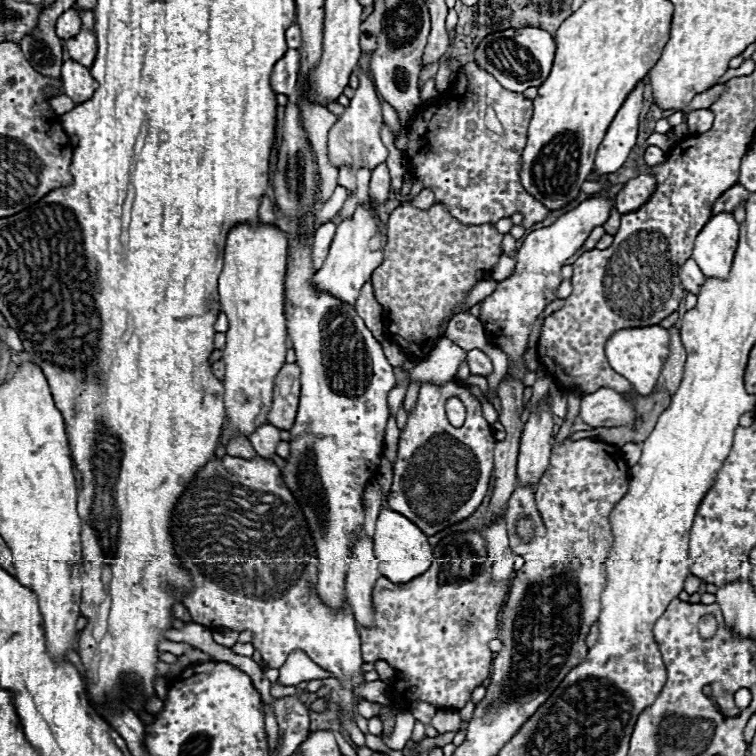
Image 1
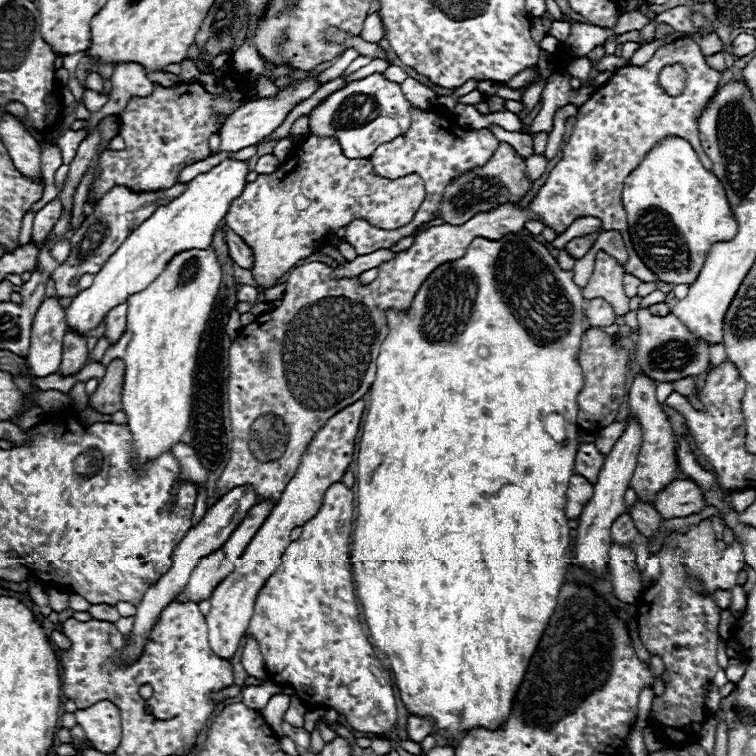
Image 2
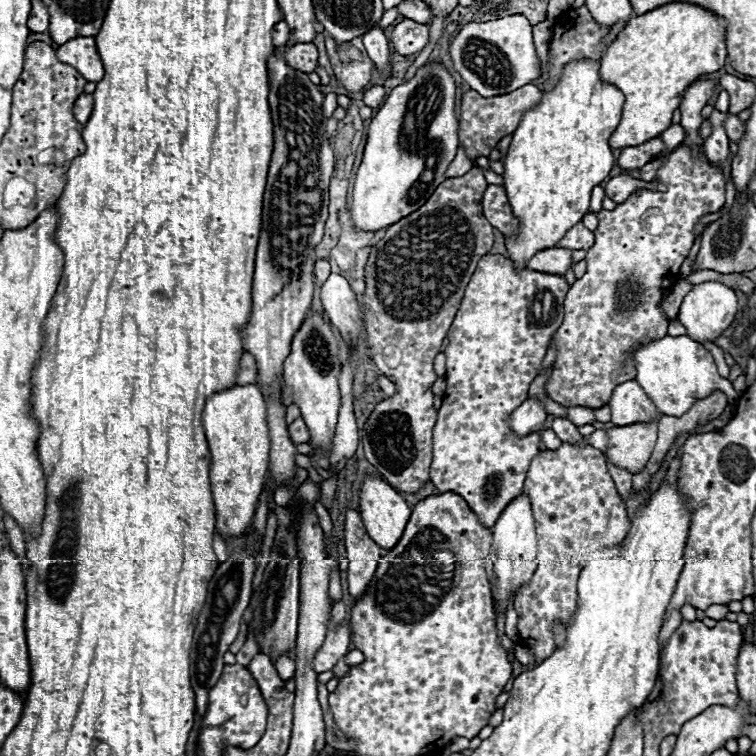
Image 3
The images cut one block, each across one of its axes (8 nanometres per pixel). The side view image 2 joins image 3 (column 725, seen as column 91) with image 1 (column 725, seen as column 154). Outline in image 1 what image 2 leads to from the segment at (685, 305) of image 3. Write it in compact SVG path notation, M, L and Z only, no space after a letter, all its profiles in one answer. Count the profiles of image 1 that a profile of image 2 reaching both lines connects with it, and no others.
M732 212L714 214L696 238L692 258L704 276L728 278L732 258L738 246L738 222Z

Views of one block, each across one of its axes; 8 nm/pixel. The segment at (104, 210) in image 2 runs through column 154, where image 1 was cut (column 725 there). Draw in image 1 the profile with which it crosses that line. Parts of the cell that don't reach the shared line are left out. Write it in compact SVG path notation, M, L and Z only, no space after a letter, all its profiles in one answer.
M734 184L732 188L728 188L728 190L716 200L716 204L714 204L714 212L722 212L722 210L726 210L726 212L734 212L734 208L736 208L742 200L748 200L748 196L750 196L750 192L748 192L744 186Z

